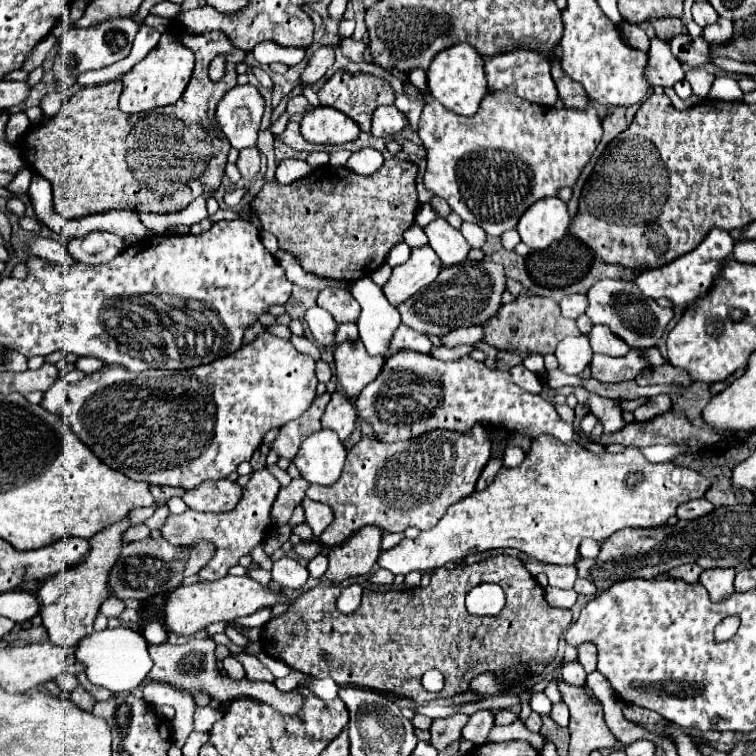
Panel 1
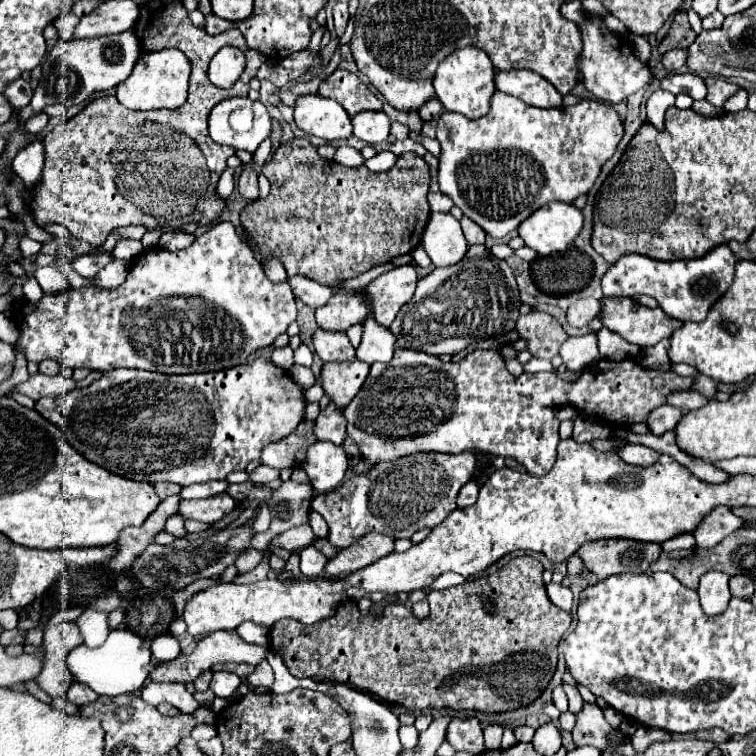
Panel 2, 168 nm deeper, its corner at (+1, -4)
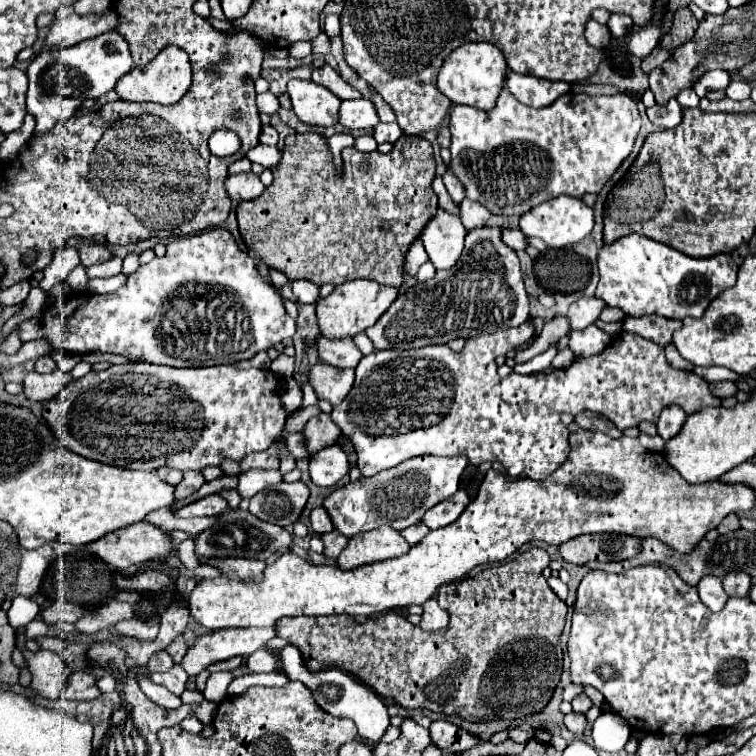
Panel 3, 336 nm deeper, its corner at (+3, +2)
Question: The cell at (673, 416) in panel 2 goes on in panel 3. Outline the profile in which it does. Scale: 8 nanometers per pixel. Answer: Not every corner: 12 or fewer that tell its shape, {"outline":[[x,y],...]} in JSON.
{"outline":[[668,405],[656,423],[662,439],[672,439],[684,425],[686,413]]}

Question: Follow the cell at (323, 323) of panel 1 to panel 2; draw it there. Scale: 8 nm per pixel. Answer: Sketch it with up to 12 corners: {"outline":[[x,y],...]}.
{"outline":[[314,333],[324,363],[352,361],[356,349],[344,333]]}

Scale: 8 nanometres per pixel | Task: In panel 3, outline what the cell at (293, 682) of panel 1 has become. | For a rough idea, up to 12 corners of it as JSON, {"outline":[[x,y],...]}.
{"outline":[[298,649],[280,669],[302,681],[334,717],[350,717],[364,741],[380,743],[390,715],[380,697],[340,669],[308,671]]}

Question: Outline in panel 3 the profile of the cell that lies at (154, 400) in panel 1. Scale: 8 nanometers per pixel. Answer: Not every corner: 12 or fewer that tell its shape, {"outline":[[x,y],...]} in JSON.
{"outline":[[110,365],[42,417],[70,451],[204,471],[290,415],[270,369]]}

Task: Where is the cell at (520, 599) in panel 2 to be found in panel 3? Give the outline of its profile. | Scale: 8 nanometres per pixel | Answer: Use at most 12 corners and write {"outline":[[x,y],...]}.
{"outline":[[548,553],[444,585],[450,623],[282,617],[306,669],[468,721],[546,707]]}

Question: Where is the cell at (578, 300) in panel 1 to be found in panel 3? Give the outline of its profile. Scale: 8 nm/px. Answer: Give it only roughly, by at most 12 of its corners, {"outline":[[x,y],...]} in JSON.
{"outline":[[580,297],[566,315],[572,329],[592,325],[604,305]]}

